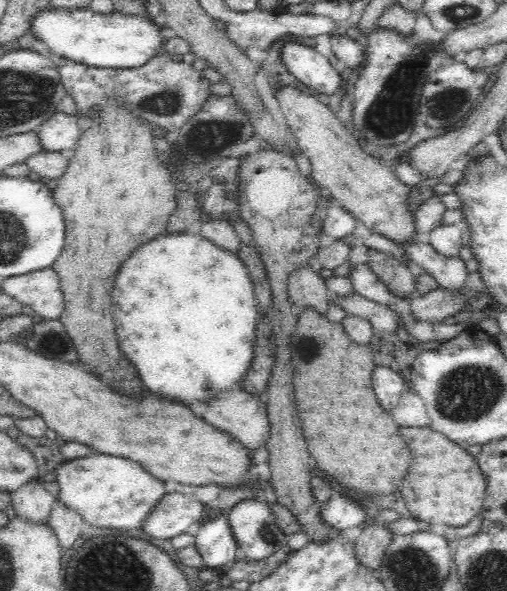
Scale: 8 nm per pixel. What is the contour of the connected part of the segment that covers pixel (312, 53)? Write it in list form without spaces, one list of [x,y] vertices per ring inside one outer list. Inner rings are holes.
[[[287,40],[285,46],[283,46],[283,50],[281,50],[281,61],[285,63],[287,70],[293,74],[297,80],[300,80],[305,86],[313,88],[313,90],[316,90],[319,94],[331,96],[339,91],[344,73],[340,67],[333,67],[331,63],[329,63],[329,59],[321,55],[315,48],[304,45],[303,43],[297,43],[295,40]]]

